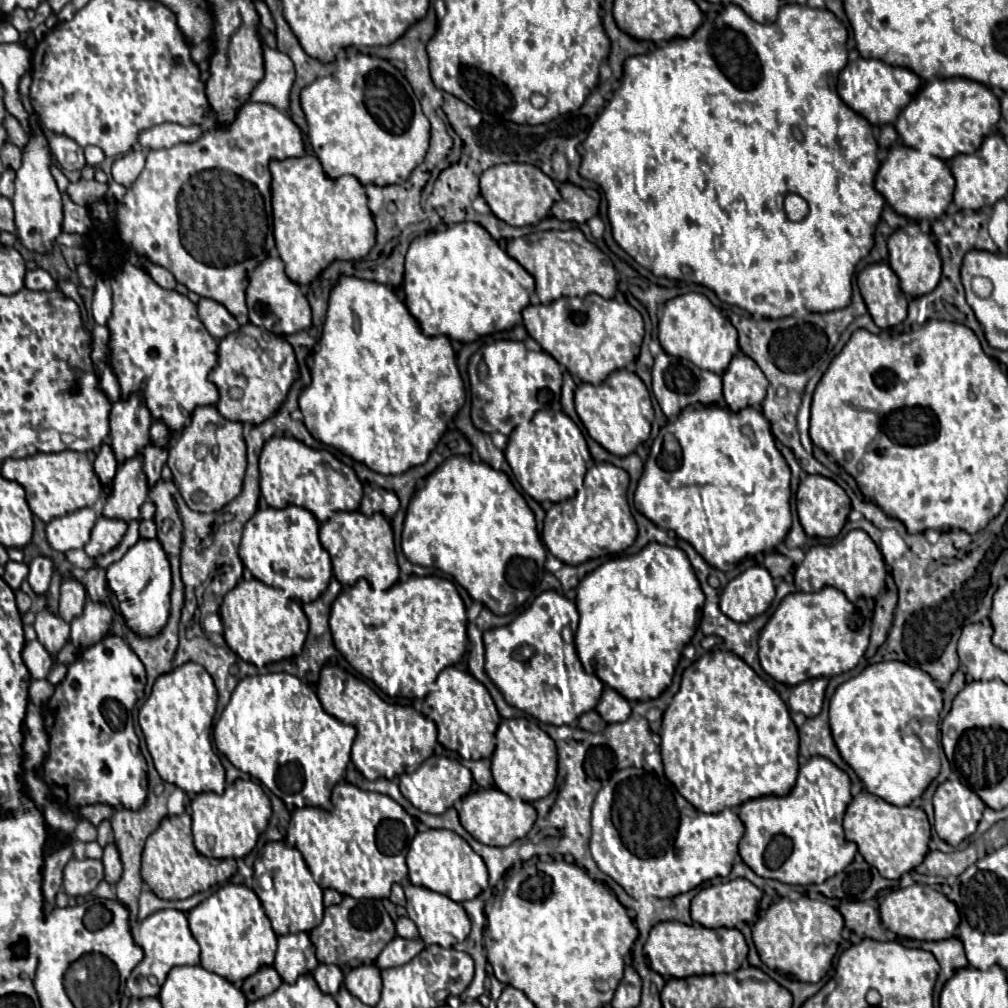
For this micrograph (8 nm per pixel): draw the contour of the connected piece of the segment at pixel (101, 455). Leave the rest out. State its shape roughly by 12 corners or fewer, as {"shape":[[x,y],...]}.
{"shape":[[102,444],[94,460],[96,476],[106,494],[112,490],[118,462],[112,448]]}

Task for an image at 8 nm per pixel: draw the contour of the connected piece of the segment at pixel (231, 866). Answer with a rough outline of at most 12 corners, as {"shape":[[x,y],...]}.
{"shape":[[190,816],[148,836],[142,880],[184,900],[236,874],[236,860],[202,856]]}

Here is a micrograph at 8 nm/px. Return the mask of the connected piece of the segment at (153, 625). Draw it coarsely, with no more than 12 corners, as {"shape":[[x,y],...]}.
{"shape":[[138,540],[108,566],[126,624],[142,636],[170,614],[168,556]]}

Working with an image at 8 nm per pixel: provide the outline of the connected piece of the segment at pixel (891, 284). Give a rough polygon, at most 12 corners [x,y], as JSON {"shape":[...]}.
{"shape":[[888,264],[856,282],[876,326],[906,318],[908,302]]}

